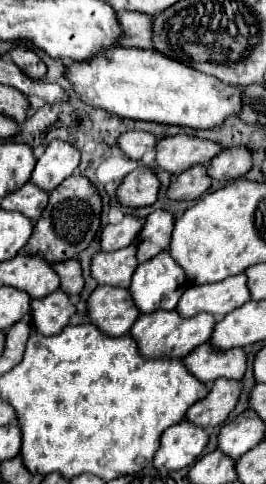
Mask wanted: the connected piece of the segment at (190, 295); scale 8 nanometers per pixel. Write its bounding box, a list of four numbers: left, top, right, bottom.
[176,273,250,317]

